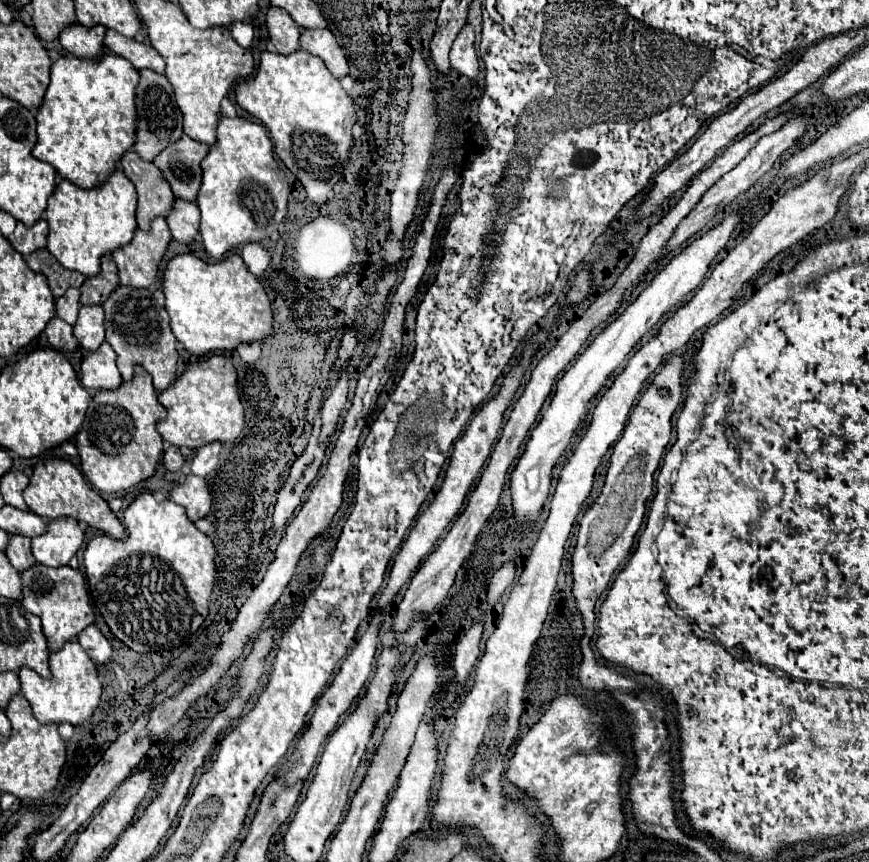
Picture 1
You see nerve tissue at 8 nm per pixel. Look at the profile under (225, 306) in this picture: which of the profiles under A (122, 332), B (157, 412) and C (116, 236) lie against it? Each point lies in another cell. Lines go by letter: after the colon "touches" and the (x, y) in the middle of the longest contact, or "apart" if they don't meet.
A: touches (169, 324)
B: apart
C: apart

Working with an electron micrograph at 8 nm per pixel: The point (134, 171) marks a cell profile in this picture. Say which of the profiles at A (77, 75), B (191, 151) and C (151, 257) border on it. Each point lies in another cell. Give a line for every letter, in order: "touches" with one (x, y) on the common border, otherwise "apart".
A: touches (120, 156)
B: touches (164, 177)
C: touches (150, 222)

